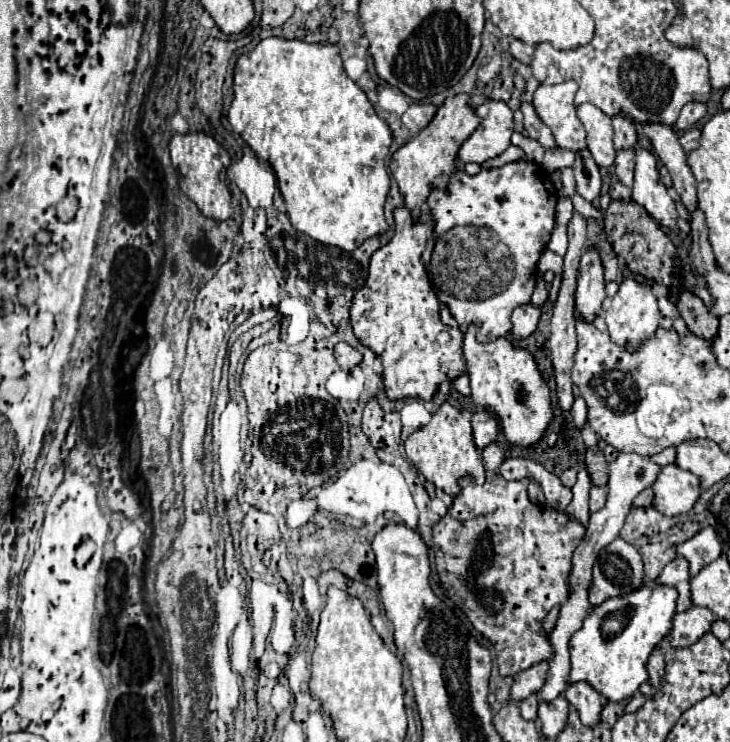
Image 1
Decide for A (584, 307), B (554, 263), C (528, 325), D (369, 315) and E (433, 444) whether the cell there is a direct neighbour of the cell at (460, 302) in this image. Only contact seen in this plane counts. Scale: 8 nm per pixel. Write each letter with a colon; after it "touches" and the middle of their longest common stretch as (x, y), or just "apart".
A: apart
B: touches (538, 259)
C: touches (512, 312)
D: touches (428, 278)
E: apart

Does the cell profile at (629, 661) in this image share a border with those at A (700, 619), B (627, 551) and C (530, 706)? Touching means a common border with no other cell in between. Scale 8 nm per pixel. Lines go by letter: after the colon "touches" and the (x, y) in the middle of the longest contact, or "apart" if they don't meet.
A: touches (670, 628)
B: touches (617, 596)
C: apart

